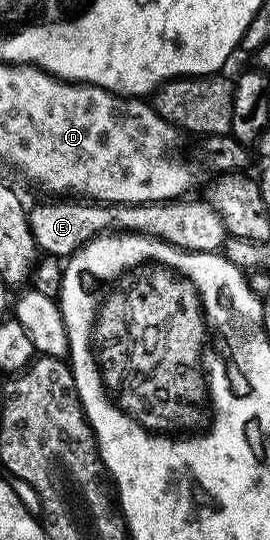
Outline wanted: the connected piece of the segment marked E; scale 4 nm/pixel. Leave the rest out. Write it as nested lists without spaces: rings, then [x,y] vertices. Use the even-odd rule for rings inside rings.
[[[47,198],[44,204],[31,204],[27,221],[40,253],[51,258],[66,258],[85,246],[95,236],[114,230],[116,233],[138,232],[140,236],[155,236],[190,252],[219,252],[229,235],[221,214],[206,199],[180,198],[162,204],[120,204],[108,206],[102,202],[84,202],[79,198]]]

